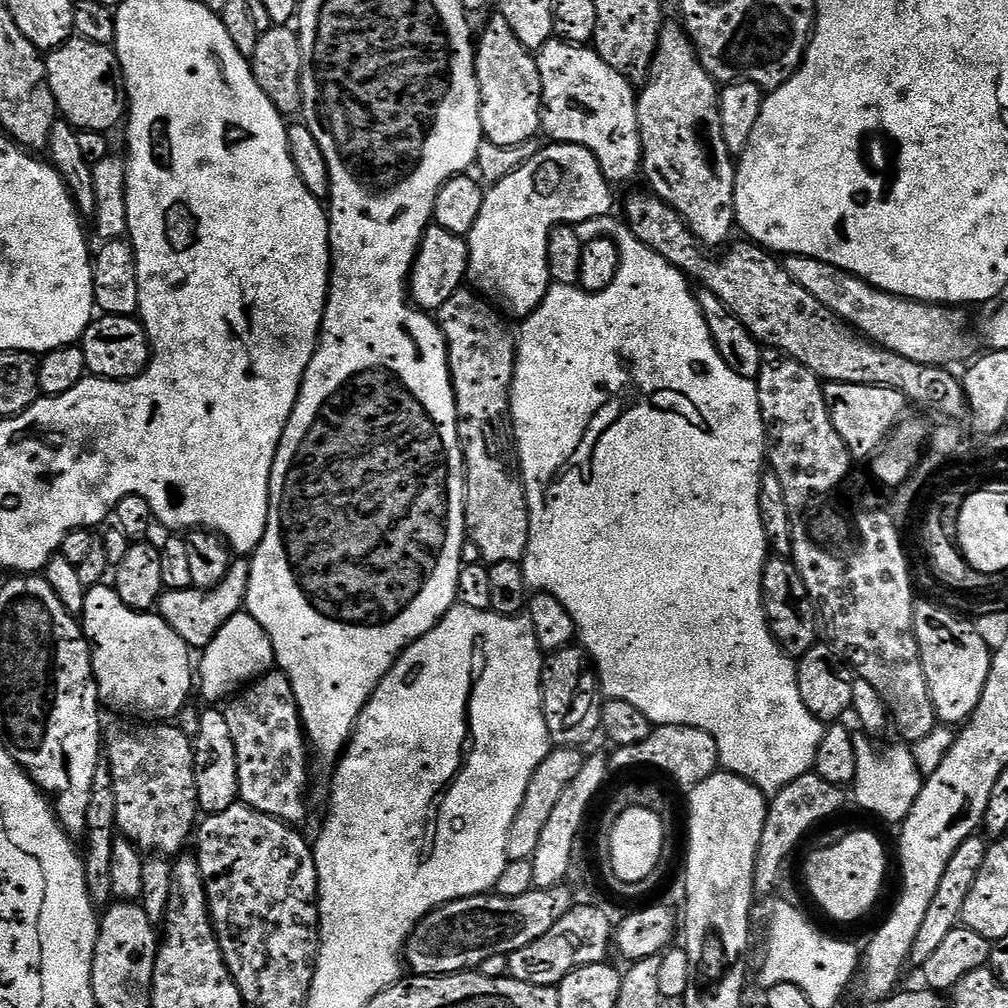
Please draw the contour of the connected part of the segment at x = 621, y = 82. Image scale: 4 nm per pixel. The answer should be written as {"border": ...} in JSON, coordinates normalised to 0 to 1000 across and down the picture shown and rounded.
{"border":[[[549,38],[542,42],[542,46],[538,46],[534,50],[532,56],[532,64],[534,65],[534,73],[536,74],[536,89],[538,92],[538,131],[544,134],[545,140],[553,143],[572,143],[573,145],[581,145],[581,149],[585,149],[589,153],[589,157],[593,157],[595,168],[599,176],[608,184],[614,185],[622,179],[627,179],[634,173],[637,168],[637,160],[639,158],[639,150],[637,149],[637,141],[635,140],[635,126],[633,125],[633,109],[631,101],[633,98],[632,88],[629,86],[628,80],[621,78],[617,73],[613,73],[613,69],[609,69],[605,65],[601,65],[601,62],[597,62],[597,58],[591,53],[590,47],[576,46],[573,44],[565,44],[563,40]]]}

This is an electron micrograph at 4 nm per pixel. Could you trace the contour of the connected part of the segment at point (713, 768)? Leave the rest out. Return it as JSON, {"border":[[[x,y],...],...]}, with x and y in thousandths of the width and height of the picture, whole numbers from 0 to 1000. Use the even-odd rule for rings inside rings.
{"border":[[[656,718],[648,721],[645,732],[641,736],[633,736],[633,740],[611,742],[605,750],[608,763],[627,762],[630,758],[640,758],[643,762],[652,762],[663,770],[668,770],[675,778],[689,780],[704,772],[714,762],[714,745],[712,736],[700,728],[700,724],[692,724],[685,720],[669,720]]]}

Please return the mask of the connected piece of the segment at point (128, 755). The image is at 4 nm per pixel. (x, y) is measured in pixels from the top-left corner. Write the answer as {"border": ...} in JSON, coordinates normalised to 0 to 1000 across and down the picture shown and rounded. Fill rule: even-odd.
{"border":[[[127,716],[120,722],[106,723],[105,757],[111,762],[115,820],[118,828],[135,838],[143,847],[158,847],[175,851],[184,844],[183,836],[189,834],[196,817],[196,784],[192,734],[182,721],[171,716]]]}

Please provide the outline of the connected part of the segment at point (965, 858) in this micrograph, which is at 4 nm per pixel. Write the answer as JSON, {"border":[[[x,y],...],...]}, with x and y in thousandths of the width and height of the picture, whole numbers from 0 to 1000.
{"border":[[[969,827],[958,831],[950,843],[946,843],[946,851],[938,858],[938,867],[935,867],[935,875],[931,875],[931,883],[923,894],[923,903],[919,903],[919,911],[915,911],[915,923],[911,923],[911,931],[907,931],[907,938],[903,949],[904,955],[915,958],[919,950],[924,950],[931,943],[931,938],[953,916],[958,890],[962,887],[970,867],[974,864],[974,855],[978,855],[978,847],[982,840],[975,828]]]}

